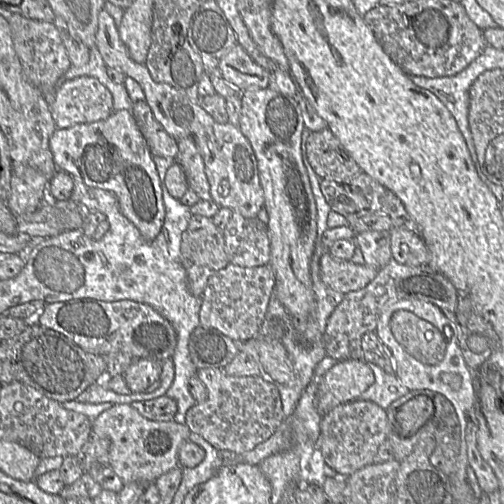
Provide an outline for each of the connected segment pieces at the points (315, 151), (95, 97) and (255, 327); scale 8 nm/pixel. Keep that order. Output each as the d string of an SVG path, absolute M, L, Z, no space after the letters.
M328 127L309 133L304 161L321 180L348 183L363 173Z
M79 76L63 82L49 104L57 129L95 123L113 113L113 97L96 78Z
M227 265L207 281L201 297L200 326L216 329L238 344L257 337L274 293L275 283L275 275L270 265Z

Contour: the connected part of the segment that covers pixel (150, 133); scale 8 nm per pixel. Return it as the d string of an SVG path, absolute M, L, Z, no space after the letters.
M144 100L134 103L131 112L153 157L175 159L179 150L178 141L156 120L147 102Z

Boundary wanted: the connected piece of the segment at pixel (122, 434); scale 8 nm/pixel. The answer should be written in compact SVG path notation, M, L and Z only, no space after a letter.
M113 404L91 422L91 432L110 440L108 466L122 479L130 482L154 483L161 475L179 465L180 446L189 441L191 431L185 423L152 421L143 417L131 404Z

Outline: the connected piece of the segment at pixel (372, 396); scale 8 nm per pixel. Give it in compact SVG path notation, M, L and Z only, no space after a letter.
M369 364L369 366L374 373L375 380L358 400L371 401L383 409L388 409L394 401L410 392L395 375L384 371L375 364Z

